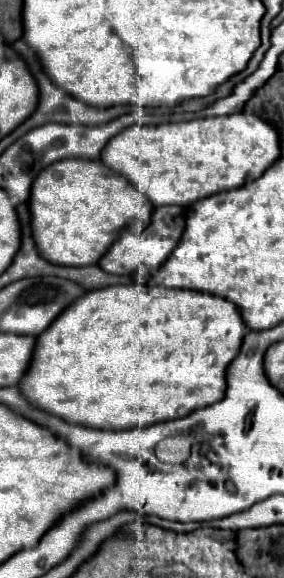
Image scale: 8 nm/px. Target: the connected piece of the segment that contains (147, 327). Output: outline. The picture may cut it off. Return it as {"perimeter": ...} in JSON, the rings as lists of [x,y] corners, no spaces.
{"perimeter":[[[147,284],[89,290],[37,336],[29,368],[17,388],[31,406],[65,418],[65,422],[97,430],[129,430],[183,418],[223,398],[225,368],[237,356],[245,334],[247,326],[237,306],[213,294]]]}

